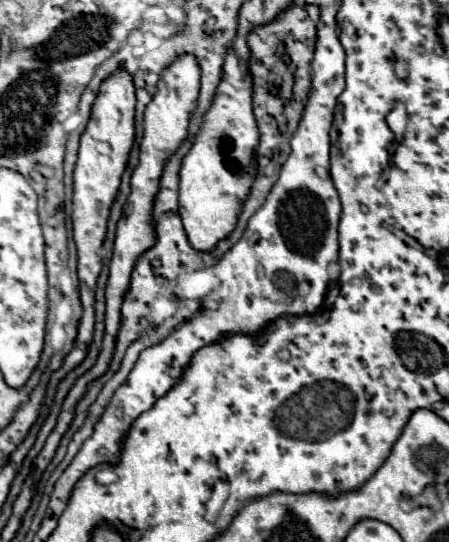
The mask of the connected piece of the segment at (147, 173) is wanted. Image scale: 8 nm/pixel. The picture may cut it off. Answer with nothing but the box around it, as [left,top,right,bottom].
[35,54,201,480]

